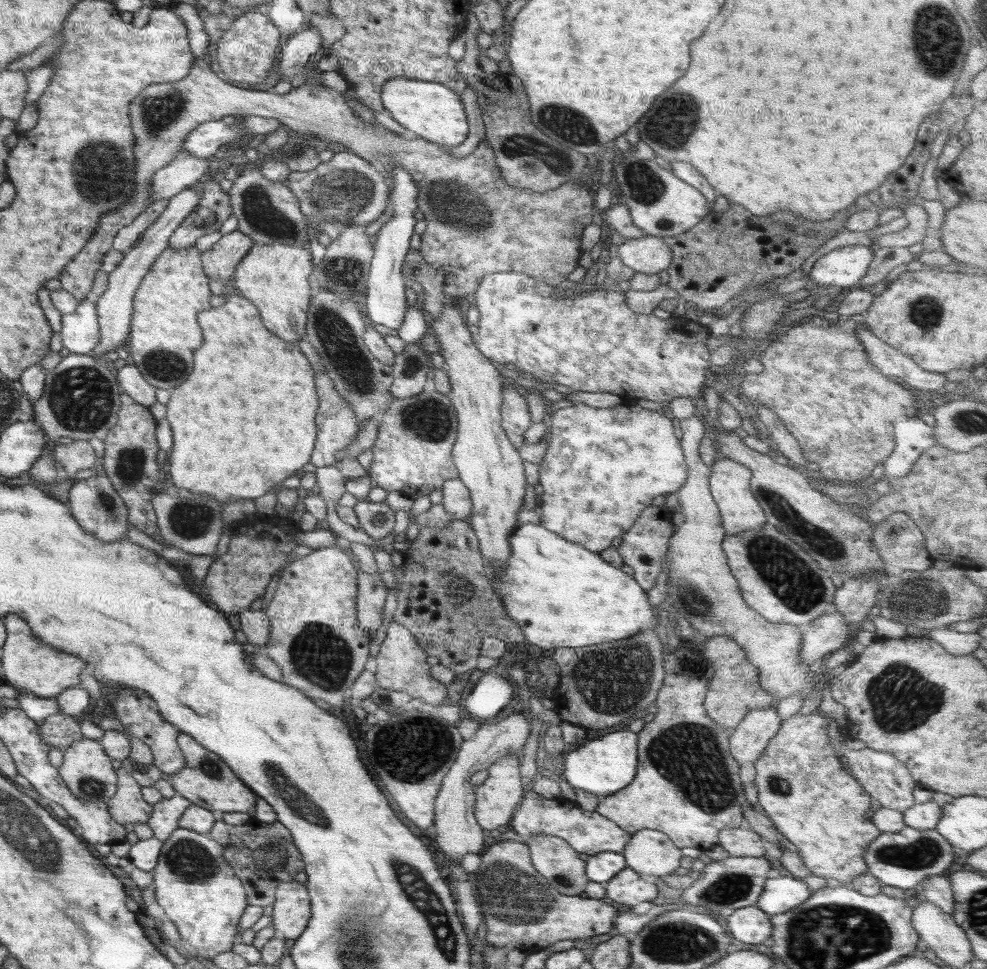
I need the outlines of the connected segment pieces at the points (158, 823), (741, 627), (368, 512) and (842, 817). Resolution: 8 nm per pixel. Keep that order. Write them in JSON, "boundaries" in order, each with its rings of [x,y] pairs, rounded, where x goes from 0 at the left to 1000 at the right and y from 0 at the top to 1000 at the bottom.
{"boundaries":[[[[183,820],[168,825],[154,831],[154,840],[150,852],[160,867],[170,867],[170,864],[181,853],[182,843],[193,832],[193,828]]],[[[707,426],[699,431],[688,432],[687,443],[691,444],[690,463],[698,488],[693,499],[684,508],[688,516],[687,527],[693,531],[694,536],[691,543],[679,554],[677,568],[673,574],[673,579],[677,585],[677,596],[675,599],[677,616],[675,619],[686,630],[686,636],[699,642],[709,658],[736,656],[745,659],[747,666],[755,671],[755,680],[769,691],[769,707],[783,718],[785,725],[803,716],[812,716],[816,722],[817,718],[820,718],[828,709],[831,696],[822,695],[821,686],[812,682],[810,675],[815,648],[805,644],[780,642],[769,632],[760,627],[752,617],[748,600],[742,594],[736,571],[732,569],[732,559],[738,551],[734,547],[728,524],[720,511],[718,503],[720,484],[708,470],[710,454],[715,450],[713,432]]],[[[364,515],[358,525],[363,534],[364,543],[379,557],[386,557],[399,550],[400,527],[389,517],[375,518],[373,515]]],[[[832,735],[815,739],[806,736],[792,744],[788,756],[780,764],[772,780],[764,786],[765,808],[768,811],[769,835],[772,835],[788,859],[792,860],[806,875],[819,899],[828,905],[846,906],[851,912],[860,913],[865,907],[878,901],[875,888],[877,874],[892,859],[881,845],[883,824],[875,812],[851,786],[851,780],[843,773],[839,761],[839,743]]]]}

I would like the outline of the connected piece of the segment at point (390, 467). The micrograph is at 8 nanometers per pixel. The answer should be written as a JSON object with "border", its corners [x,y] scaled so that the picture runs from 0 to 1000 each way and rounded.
{"border":[[[428,402],[428,406],[407,413],[399,413],[386,427],[386,437],[382,453],[377,460],[379,478],[372,485],[379,503],[387,503],[393,508],[404,508],[419,516],[434,511],[441,504],[449,502],[454,494],[464,494],[464,486],[458,475],[458,461],[463,451],[463,427],[455,409],[440,402]]]}

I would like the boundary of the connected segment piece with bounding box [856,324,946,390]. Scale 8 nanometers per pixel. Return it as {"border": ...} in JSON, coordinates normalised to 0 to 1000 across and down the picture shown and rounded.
{"border":[[[875,334],[869,335],[867,347],[876,359],[882,377],[890,380],[896,388],[908,388],[908,392],[932,402],[956,400],[958,396],[956,385],[934,382],[931,376],[924,374],[913,361],[883,346]]]}

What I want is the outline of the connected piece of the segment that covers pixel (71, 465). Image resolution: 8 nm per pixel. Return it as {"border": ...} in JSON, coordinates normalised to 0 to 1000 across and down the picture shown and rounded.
{"border":[[[71,455],[66,459],[55,460],[54,463],[56,475],[70,493],[74,493],[80,485],[94,483],[99,472],[90,455]]]}

